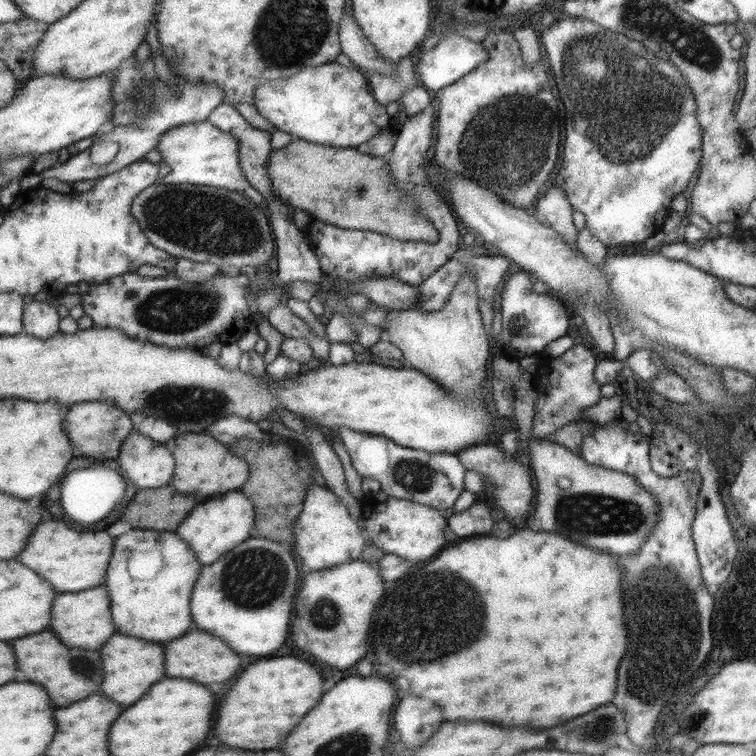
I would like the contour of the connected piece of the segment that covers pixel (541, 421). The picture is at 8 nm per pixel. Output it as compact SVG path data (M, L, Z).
M574 346L566 354L552 358L544 368L538 368L540 374L538 386L546 392L536 402L536 418L532 434L537 439L546 438L546 435L562 429L564 425L586 421L584 409L588 409L600 401L600 384L598 384L594 370L599 356L594 356L592 350L584 346Z

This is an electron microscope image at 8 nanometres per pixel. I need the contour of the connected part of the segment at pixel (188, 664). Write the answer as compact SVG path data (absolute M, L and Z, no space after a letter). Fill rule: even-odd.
M188 632L182 638L177 638L164 644L166 654L166 674L172 678L188 678L200 684L216 684L230 680L240 666L240 656L224 640L206 632Z

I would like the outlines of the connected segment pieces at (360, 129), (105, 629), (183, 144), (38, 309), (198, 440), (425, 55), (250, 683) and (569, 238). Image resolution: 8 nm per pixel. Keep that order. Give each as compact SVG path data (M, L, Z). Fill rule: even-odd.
M337 61L324 62L320 66L304 66L294 75L280 82L265 81L254 90L254 106L277 130L288 132L293 138L340 148L357 148L362 142L368 142L380 134L384 128L389 130L391 117L386 113L386 106L376 101L368 85L367 74L354 64L346 66Z
M102 585L80 592L58 593L54 597L50 616L52 616L52 623L50 623L52 630L68 648L100 650L108 638L116 633L110 608L110 594L108 594L108 588Z
M210 121L182 124L162 134L156 148L170 166L165 180L168 184L200 184L216 186L228 190L238 190L254 204L264 204L264 200L256 200L256 188L244 178L240 167L240 143L234 135L216 128Z
M33 301L24 305L23 332L46 339L60 331L60 314L54 302Z
M178 433L169 445L176 458L176 472L170 486L182 494L192 494L197 500L210 499L216 494L242 490L248 480L248 462L234 456L229 445L218 442L209 433Z
M446 34L442 37L434 48L422 52L417 67L418 80L421 86L432 92L447 88L461 80L468 72L471 72L476 66L488 60L488 51L480 41L474 42L459 34Z
M280 656L250 664L220 702L216 714L218 726L214 722L216 738L228 746L240 746L244 750L276 748L308 714L308 710L318 704L322 684L322 676L308 662L294 656Z
M548 186L539 197L532 209L532 214L540 223L548 225L564 237L566 243L576 243L578 229L573 223L573 212L566 191L558 186Z

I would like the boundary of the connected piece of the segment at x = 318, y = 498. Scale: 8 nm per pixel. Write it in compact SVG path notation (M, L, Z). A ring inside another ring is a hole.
M315 482L308 487L302 512L294 525L294 535L296 544L293 549L310 572L360 559L367 545L358 521L348 512L348 506L328 486L322 487Z

